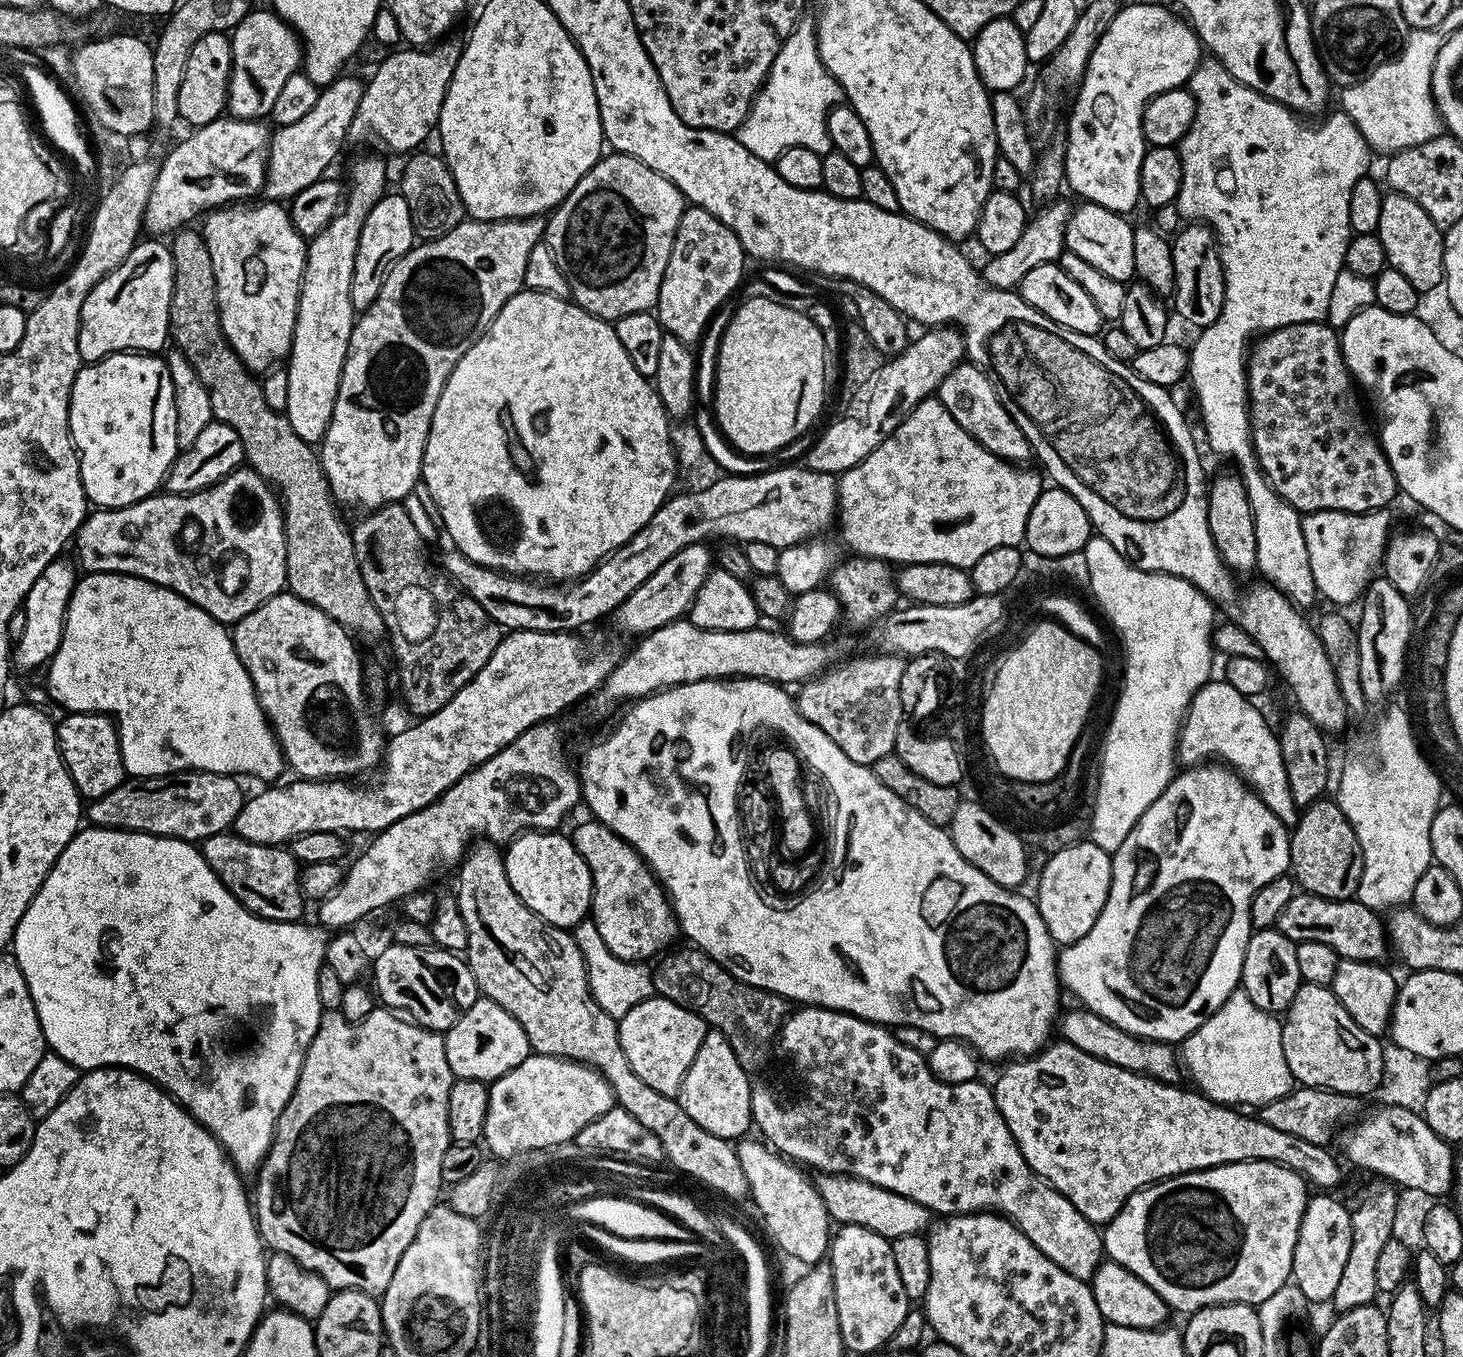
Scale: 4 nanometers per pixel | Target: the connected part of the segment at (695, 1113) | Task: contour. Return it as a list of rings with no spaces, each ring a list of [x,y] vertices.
[[[715,1030],[705,1031],[702,1046],[694,1054],[694,1062],[680,1087],[678,1097],[682,1110],[704,1130],[729,1142],[749,1135],[752,1123],[752,1090],[749,1073],[738,1062],[728,1039]]]

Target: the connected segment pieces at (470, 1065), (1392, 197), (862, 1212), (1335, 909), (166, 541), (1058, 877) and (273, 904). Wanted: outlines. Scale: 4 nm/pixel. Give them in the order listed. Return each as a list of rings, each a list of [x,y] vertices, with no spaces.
[[[477,998],[474,1006],[466,1010],[453,1028],[444,1036],[446,1062],[457,1080],[482,1080],[491,1082],[505,1076],[530,1055],[528,1039],[518,1022],[498,1002]]]
[[[1389,191],[1381,202],[1381,213],[1374,234],[1382,242],[1382,250],[1386,250],[1388,267],[1403,274],[1417,292],[1427,294],[1443,285],[1444,232],[1418,202],[1398,192]]]
[[[820,1174],[815,1177],[814,1183],[820,1191],[820,1197],[826,1206],[829,1217],[837,1225],[866,1226],[866,1230],[874,1230],[878,1234],[882,1234],[882,1238],[890,1241],[894,1238],[902,1238],[906,1234],[919,1236],[929,1231],[929,1210],[926,1206],[914,1202],[914,1198],[894,1194],[894,1190],[874,1186],[870,1182],[859,1180],[853,1176]]]
[[[1297,892],[1282,910],[1275,927],[1292,943],[1312,941],[1330,946],[1341,959],[1379,963],[1388,954],[1387,931],[1381,915],[1357,899],[1330,900]]]
[[[241,466],[216,484],[212,484],[209,488],[203,488],[201,492],[160,495],[153,494],[147,496],[146,499],[138,501],[137,504],[131,504],[125,508],[96,510],[85,516],[74,537],[74,545],[76,544],[75,567],[84,574],[89,572],[120,572],[123,576],[146,578],[150,582],[161,584],[163,588],[174,590],[179,596],[186,598],[194,606],[206,610],[206,614],[210,614],[210,618],[214,618],[218,623],[225,626],[237,624],[242,618],[246,618],[246,614],[258,610],[266,601],[279,595],[285,589],[287,585],[286,548],[282,505],[277,493],[273,491],[268,481],[263,480],[258,473],[253,472],[247,466]]]
[[[1085,838],[1074,846],[1066,846],[1066,850],[1051,853],[1045,860],[1048,861],[1040,872],[1034,903],[1052,939],[1057,945],[1067,946],[1078,942],[1078,938],[1086,938],[1090,926],[1098,922],[1098,914],[1102,914],[1102,906],[1106,906],[1110,894],[1112,858],[1109,852],[1102,850],[1102,846]]]
[[[231,831],[219,832],[202,841],[204,860],[214,874],[238,898],[246,910],[264,920],[276,920],[287,924],[299,921],[304,912],[306,897],[300,889],[302,864],[284,846],[255,844],[243,840]]]

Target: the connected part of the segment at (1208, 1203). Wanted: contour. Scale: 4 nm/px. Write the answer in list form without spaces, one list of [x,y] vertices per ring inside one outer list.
[[[1247,1160],[1223,1164],[1217,1168],[1204,1168],[1201,1172],[1183,1172],[1180,1176],[1171,1176],[1169,1180],[1159,1180],[1157,1184],[1149,1184],[1147,1188],[1140,1189],[1122,1206],[1122,1210],[1108,1221],[1103,1229],[1104,1250],[1107,1259],[1118,1262],[1130,1274],[1142,1278],[1150,1290],[1154,1290],[1166,1303],[1169,1309],[1176,1308],[1183,1314],[1197,1312],[1200,1308],[1209,1308],[1215,1304],[1251,1304],[1258,1306],[1274,1294],[1284,1284],[1289,1283],[1294,1262],[1294,1246],[1298,1242],[1298,1230],[1304,1217],[1304,1211],[1310,1199],[1310,1185],[1303,1176],[1294,1170],[1285,1168],[1283,1164],[1266,1162],[1265,1160]]]

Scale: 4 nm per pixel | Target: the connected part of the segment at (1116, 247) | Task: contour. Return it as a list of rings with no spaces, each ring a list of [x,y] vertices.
[[[1087,202],[1079,205],[1081,208],[1071,209],[1068,224],[1064,228],[1064,247],[1067,251],[1078,254],[1085,262],[1090,262],[1094,270],[1102,270],[1106,278],[1114,278],[1128,282],[1135,277],[1134,270],[1134,227],[1133,221],[1128,221],[1127,215],[1106,210],[1106,206],[1098,206]]]

